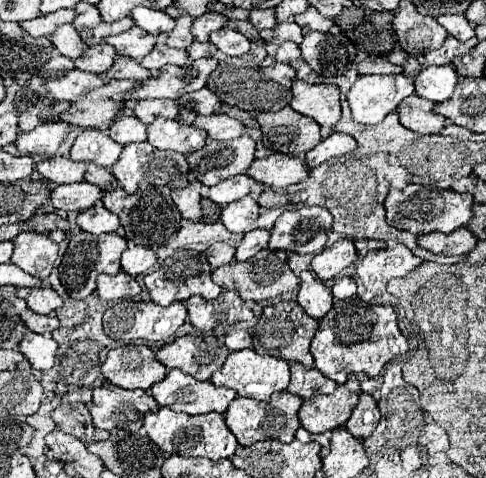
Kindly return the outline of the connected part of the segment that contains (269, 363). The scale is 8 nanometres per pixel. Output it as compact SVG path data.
M242 349L242 351L232 351L224 365L212 373L210 379L218 387L230 387L234 389L240 397L250 397L258 401L270 399L272 393L284 391L290 383L290 365L284 359L276 359L270 355L258 355L254 349Z

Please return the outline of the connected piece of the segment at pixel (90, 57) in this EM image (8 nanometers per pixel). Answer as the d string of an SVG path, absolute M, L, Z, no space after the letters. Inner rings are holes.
M102 43L96 47L90 47L84 51L82 57L78 57L74 63L82 71L92 71L92 73L106 73L116 59L116 49L112 45Z

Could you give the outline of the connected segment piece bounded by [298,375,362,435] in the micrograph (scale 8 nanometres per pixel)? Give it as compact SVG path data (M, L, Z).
M350 375L348 381L344 385L338 385L334 393L314 395L306 399L298 413L302 427L316 435L344 427L360 395L360 381L354 375Z

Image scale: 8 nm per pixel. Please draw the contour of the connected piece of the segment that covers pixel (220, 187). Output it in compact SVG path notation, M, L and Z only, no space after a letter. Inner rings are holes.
M242 173L238 177L230 177L214 187L208 189L208 199L212 199L214 203L218 203L220 207L232 203L232 201L238 201L242 197L246 197L252 187L256 185L256 181L248 175L248 173Z

